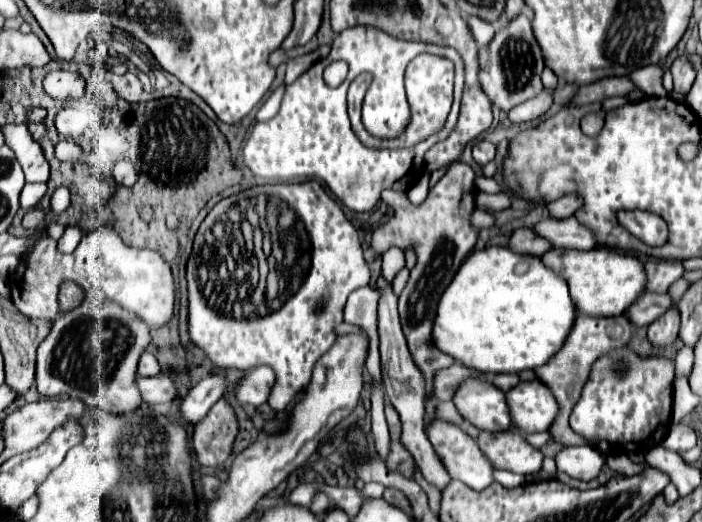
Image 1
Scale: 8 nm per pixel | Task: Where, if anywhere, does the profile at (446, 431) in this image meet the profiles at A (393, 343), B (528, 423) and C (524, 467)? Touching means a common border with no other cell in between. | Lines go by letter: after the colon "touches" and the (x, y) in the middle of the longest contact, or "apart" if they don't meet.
A: touches (437, 453)
B: apart
C: touches (485, 454)

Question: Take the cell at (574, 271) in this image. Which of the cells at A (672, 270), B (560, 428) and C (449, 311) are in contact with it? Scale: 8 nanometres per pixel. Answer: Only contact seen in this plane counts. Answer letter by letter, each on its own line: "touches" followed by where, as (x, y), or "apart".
A: touches (646, 276)
B: touches (602, 315)
C: touches (565, 282)

